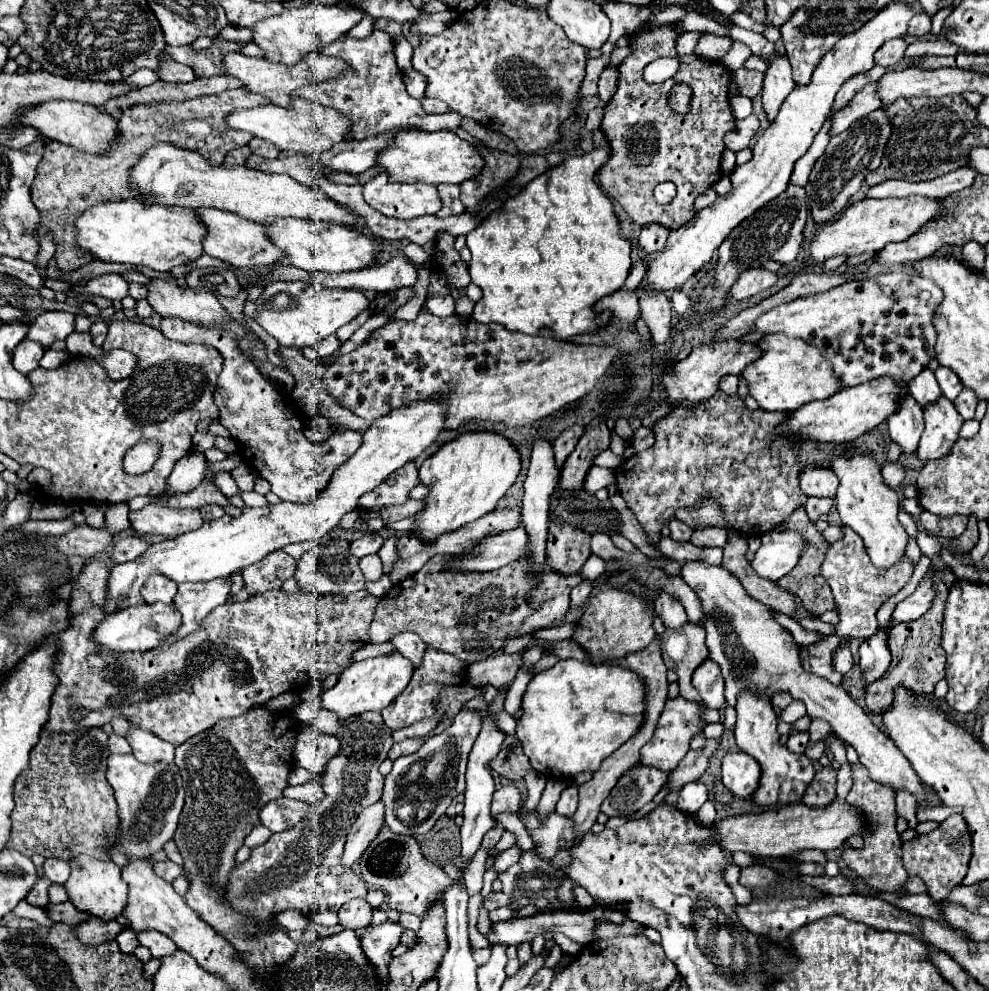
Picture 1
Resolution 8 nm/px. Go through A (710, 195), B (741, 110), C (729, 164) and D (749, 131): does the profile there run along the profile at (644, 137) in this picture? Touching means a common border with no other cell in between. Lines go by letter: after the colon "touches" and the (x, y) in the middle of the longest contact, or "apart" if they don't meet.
A: touches (699, 195)
B: touches (731, 108)
C: touches (719, 162)
D: touches (726, 133)

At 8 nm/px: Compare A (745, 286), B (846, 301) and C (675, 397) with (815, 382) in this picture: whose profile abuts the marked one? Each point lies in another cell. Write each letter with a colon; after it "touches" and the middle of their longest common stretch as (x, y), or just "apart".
A: apart
B: touches (813, 345)
C: touches (755, 360)

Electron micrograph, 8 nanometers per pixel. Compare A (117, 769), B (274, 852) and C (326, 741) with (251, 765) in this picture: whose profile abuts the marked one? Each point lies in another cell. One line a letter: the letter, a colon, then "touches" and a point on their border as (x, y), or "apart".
A: touches (184, 797)
B: touches (228, 903)
C: touches (294, 745)

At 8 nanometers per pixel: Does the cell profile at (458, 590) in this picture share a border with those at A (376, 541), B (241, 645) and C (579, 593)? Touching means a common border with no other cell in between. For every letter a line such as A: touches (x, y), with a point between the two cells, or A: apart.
A: apart
B: touches (371, 621)
C: touches (571, 590)

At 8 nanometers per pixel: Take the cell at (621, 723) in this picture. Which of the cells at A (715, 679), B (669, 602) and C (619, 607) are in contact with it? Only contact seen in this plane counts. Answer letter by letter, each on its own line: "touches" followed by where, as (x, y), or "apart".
A: apart
B: apart
C: touches (600, 663)

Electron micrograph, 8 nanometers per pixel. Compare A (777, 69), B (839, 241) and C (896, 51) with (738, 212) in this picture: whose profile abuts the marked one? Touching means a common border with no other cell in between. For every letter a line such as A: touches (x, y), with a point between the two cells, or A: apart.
A: touches (782, 103)
B: apart
C: touches (881, 46)

